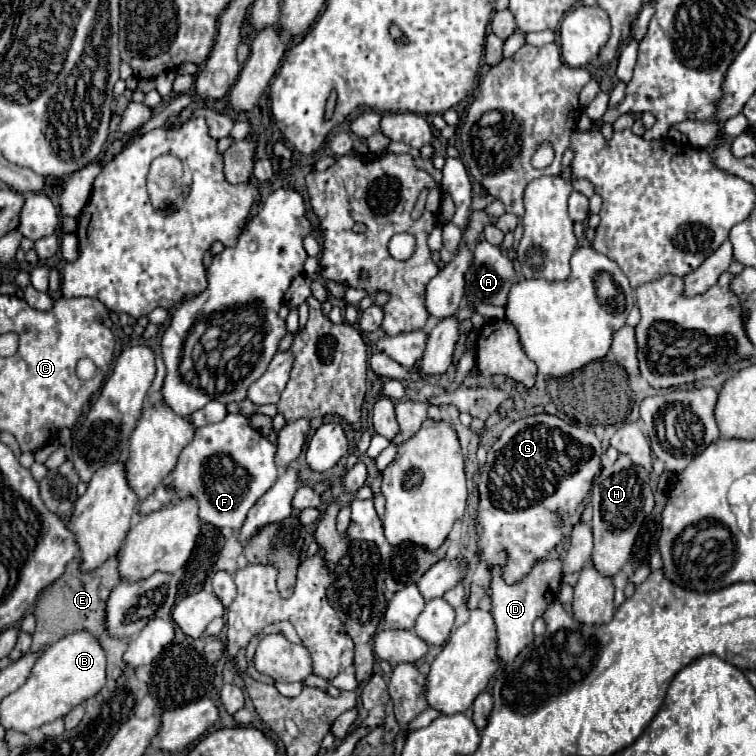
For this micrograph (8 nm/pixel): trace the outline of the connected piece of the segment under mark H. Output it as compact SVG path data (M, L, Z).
M619 456L619 460L613 466L605 466L599 474L599 478L593 484L591 490L591 504L593 504L593 566L603 576L617 576L621 568L627 564L631 556L631 548L635 544L637 532L647 516L647 508L653 508L653 488L651 478L643 468L637 464L631 464L627 456Z

